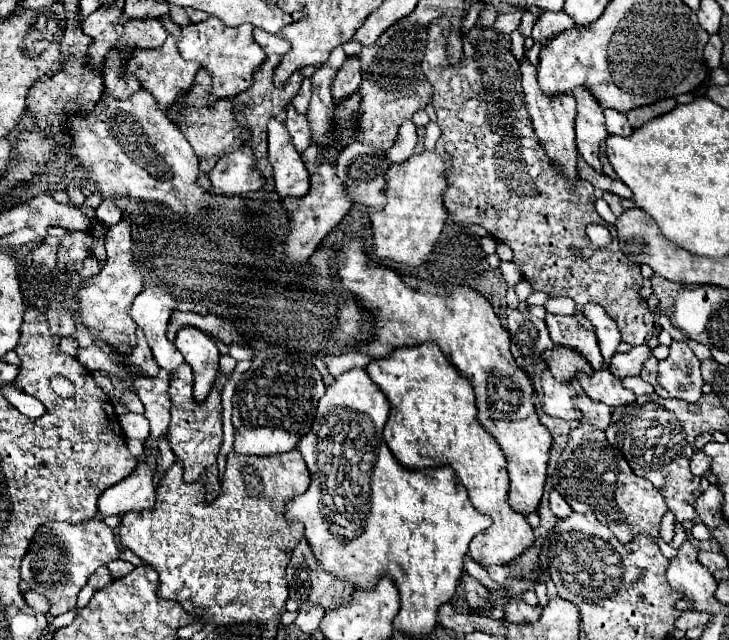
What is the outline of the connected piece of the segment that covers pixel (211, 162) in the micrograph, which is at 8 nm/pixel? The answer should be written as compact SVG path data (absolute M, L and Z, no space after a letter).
M201 68L199 72L197 72L197 76L195 76L195 82L193 82L193 86L189 88L189 92L187 92L187 96L185 96L185 110L183 110L183 116L177 116L175 112L171 112L171 118L175 118L175 122L179 124L179 128L181 128L181 132L183 132L183 136L189 140L189 144L193 146L193 150L195 150L195 154L199 156L199 160L201 160L201 178L199 178L199 184L203 184L203 186L211 186L211 182L209 182L209 178L207 178L207 174L209 174L209 170L217 164L217 160L223 156L223 154L227 154L227 152L233 152L235 148L239 148L241 144L239 142L243 142L245 138L241 138L243 136L243 130L247 130L247 128L239 128L237 126L237 122L235 122L235 118L233 118L233 104L231 104L231 100L229 98L221 98L221 100L217 100L213 106L209 106L209 86L213 84L213 78L211 78L211 72L209 70L205 70L205 68Z

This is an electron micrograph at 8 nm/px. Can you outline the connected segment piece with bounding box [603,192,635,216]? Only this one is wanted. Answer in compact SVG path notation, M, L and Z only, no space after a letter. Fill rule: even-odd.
M605 192L603 198L605 198L605 202L611 206L611 210L613 210L615 216L619 216L625 208L633 208L633 206L635 206L633 200L627 200L627 198L621 198L621 196L613 196L611 192Z

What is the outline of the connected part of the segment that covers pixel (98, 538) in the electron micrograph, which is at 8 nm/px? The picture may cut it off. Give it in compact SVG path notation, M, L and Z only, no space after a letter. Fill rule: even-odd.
M95 520L83 524L43 524L35 534L27 556L21 560L21 578L29 582L31 590L47 596L51 602L49 614L59 616L75 608L77 594L91 574L99 566L117 560L119 552L113 530L105 524L95 524Z

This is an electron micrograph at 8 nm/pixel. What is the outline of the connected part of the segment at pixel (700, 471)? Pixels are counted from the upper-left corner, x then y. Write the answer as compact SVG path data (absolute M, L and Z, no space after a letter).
M695 448L693 458L690 460L691 472L693 472L693 474L697 474L697 476L705 476L705 474L711 470L711 466L709 466L709 464L711 464L711 458L707 458L703 450Z

